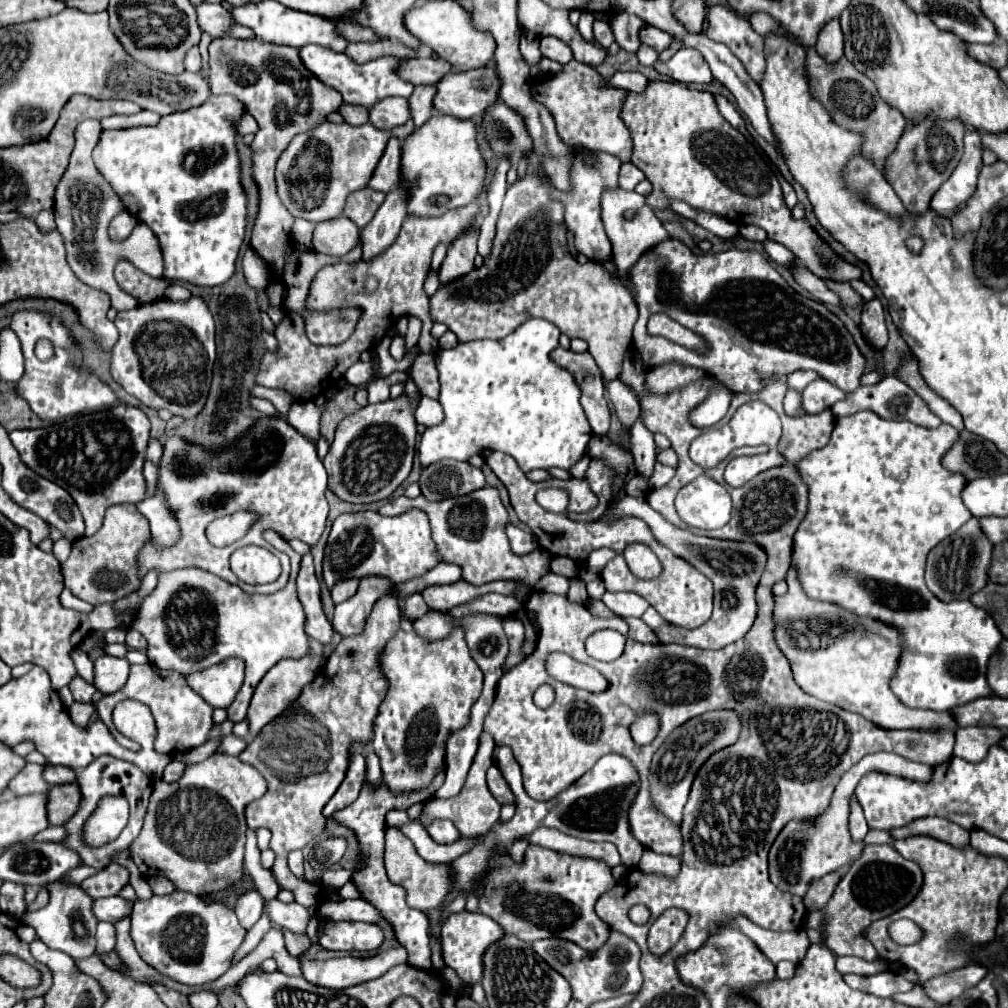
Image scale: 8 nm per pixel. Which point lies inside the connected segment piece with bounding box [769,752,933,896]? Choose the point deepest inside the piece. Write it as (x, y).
(802, 853)

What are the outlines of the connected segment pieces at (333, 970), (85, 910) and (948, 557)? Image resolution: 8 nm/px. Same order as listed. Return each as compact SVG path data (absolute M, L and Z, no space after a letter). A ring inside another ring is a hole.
M393 948L393 950L381 952L373 958L343 956L343 958L323 960L323 962L301 958L301 970L303 970L303 976L311 984L341 990L347 986L355 986L355 984L379 978L395 964L405 964L405 962L407 962L407 950Z
M65 878L47 884L47 892L49 892L47 906L43 906L33 914L25 914L23 922L33 926L37 930L39 940L43 940L47 946L67 952L75 960L91 956L95 952L95 926L99 922L91 910L93 898L87 896L79 884L67 882Z
M971 518L967 524L963 524L953 536L937 544L927 558L927 570L925 580L927 588L941 600L941 602L953 602L953 600L967 600L971 594L979 592L989 582L989 566L991 566L991 554L993 544L983 534L979 518ZM963 544L973 544L975 550L963 550Z

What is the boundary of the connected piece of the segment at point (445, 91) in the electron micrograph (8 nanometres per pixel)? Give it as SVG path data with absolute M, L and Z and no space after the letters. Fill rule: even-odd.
M495 66L475 68L475 70L467 70L467 72L451 72L451 76L443 76L443 80L437 84L435 110L441 110L449 116L479 120L483 116L483 112L497 102L499 88L501 88L501 80L497 76Z

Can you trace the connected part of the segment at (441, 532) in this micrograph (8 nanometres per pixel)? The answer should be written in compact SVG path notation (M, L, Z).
M491 486L479 488L467 496L447 498L439 502L429 502L425 496L419 496L415 500L399 496L383 504L379 512L381 514L403 514L409 508L417 508L427 514L433 540L437 544L439 554L443 556L443 562L459 564L463 568L463 580L469 580L473 584L485 584L485 582L493 582L505 576L517 576L517 582L535 586L545 574L549 574L551 554L547 550L537 548L527 556L515 556L511 552L509 538L505 534L505 526L509 524L509 514L499 498L499 492Z

